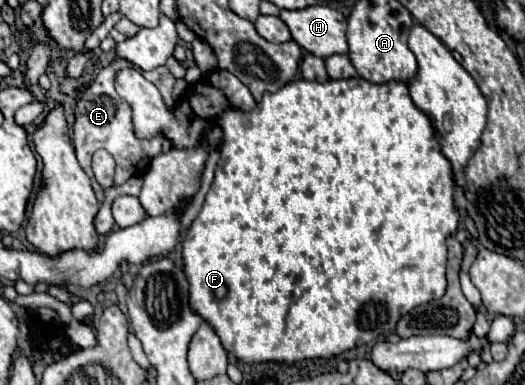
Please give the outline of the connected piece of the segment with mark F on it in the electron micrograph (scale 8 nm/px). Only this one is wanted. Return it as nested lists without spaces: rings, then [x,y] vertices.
[[[349,78],[349,80],[329,80],[329,82],[307,82],[307,80],[293,80],[289,84],[285,84],[281,90],[277,90],[275,94],[263,94],[261,102],[257,104],[255,112],[249,112],[247,114],[247,120],[249,120],[249,126],[245,128],[243,126],[243,118],[245,114],[241,116],[239,112],[235,110],[229,110],[229,112],[223,112],[219,116],[219,126],[223,128],[223,134],[225,134],[225,142],[223,142],[223,148],[221,148],[221,156],[219,156],[219,164],[215,168],[215,180],[211,184],[211,190],[207,192],[205,196],[205,202],[203,202],[203,208],[199,212],[199,216],[193,220],[193,232],[191,228],[187,230],[187,236],[183,240],[183,270],[185,270],[185,276],[189,278],[189,306],[195,314],[199,314],[207,324],[211,324],[211,328],[215,330],[215,334],[219,336],[223,348],[227,352],[231,352],[241,364],[261,364],[261,362],[287,362],[287,364],[293,364],[293,362],[301,362],[301,360],[309,360],[309,358],[331,358],[331,356],[337,356],[345,350],[351,350],[359,344],[369,344],[369,342],[375,342],[379,340],[381,336],[387,336],[395,330],[397,326],[397,320],[407,314],[409,310],[413,310],[415,306],[419,304],[425,304],[425,302],[431,302],[431,300],[437,300],[445,294],[445,286],[447,286],[447,280],[445,280],[445,262],[447,262],[447,246],[445,246],[445,240],[447,236],[451,236],[455,230],[457,230],[457,224],[459,224],[459,214],[455,210],[455,204],[453,204],[453,172],[451,172],[451,164],[449,160],[441,154],[439,150],[439,144],[437,140],[433,138],[433,128],[431,128],[431,122],[429,118],[417,108],[413,106],[409,94],[407,94],[407,86],[403,82],[389,82],[389,84],[371,84],[363,78]]]

